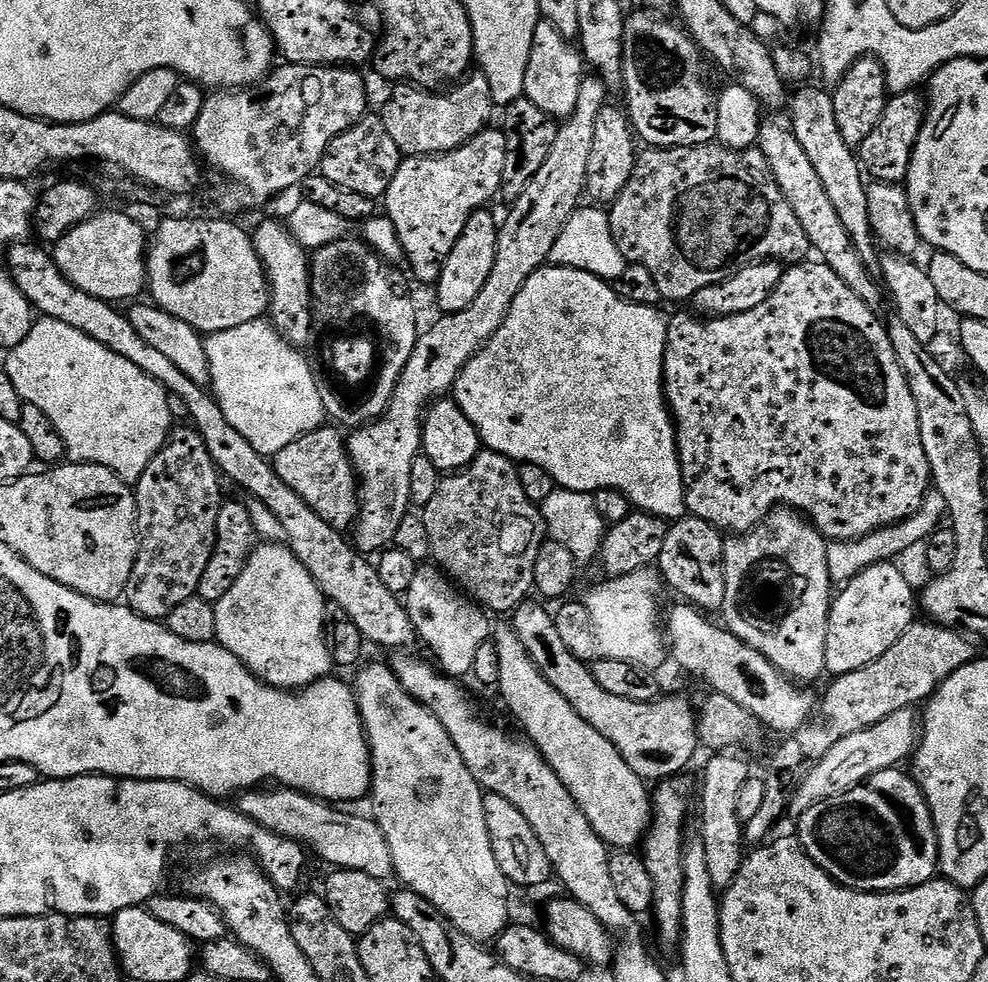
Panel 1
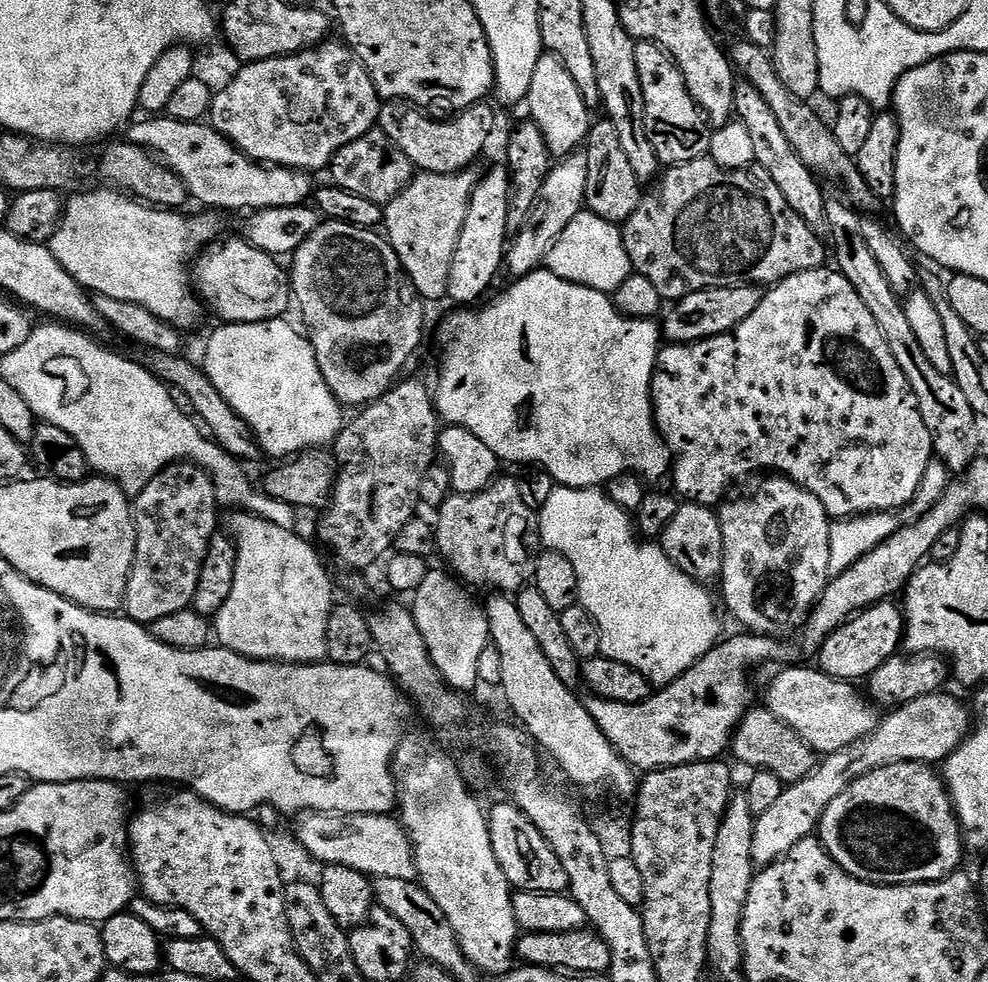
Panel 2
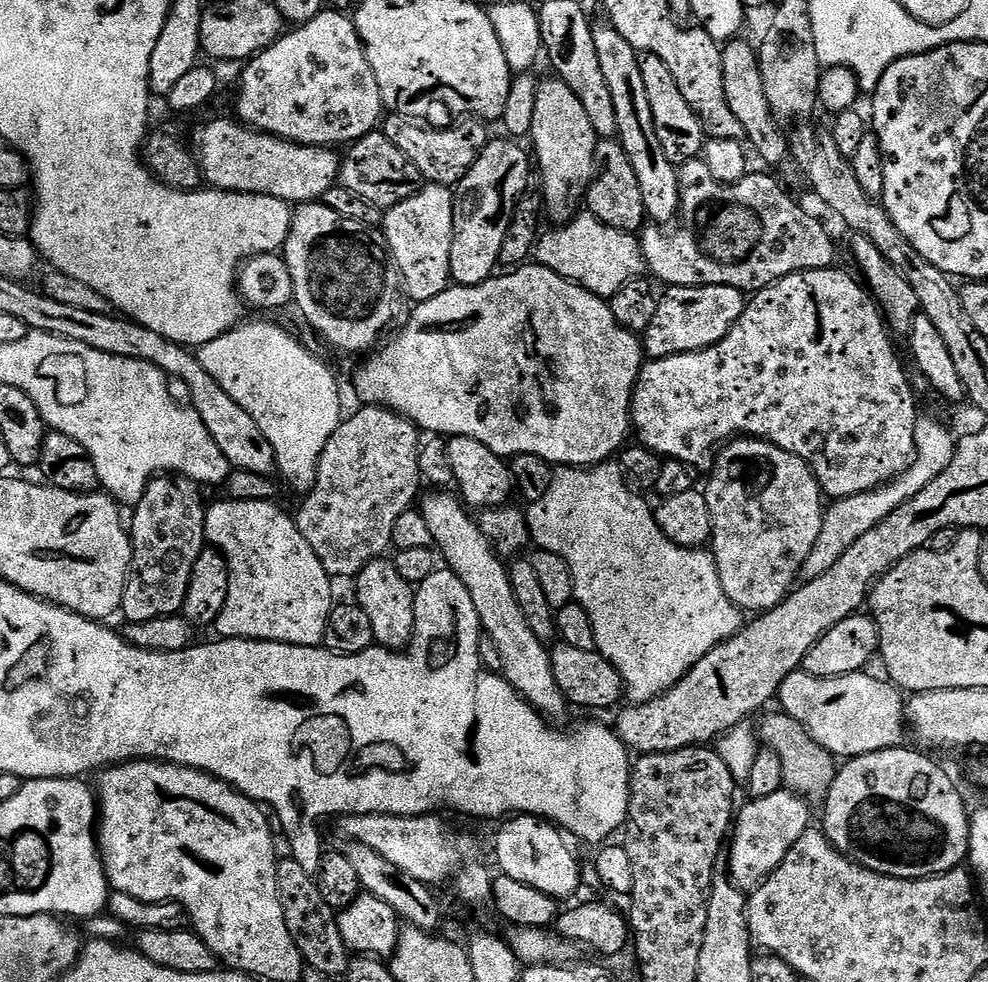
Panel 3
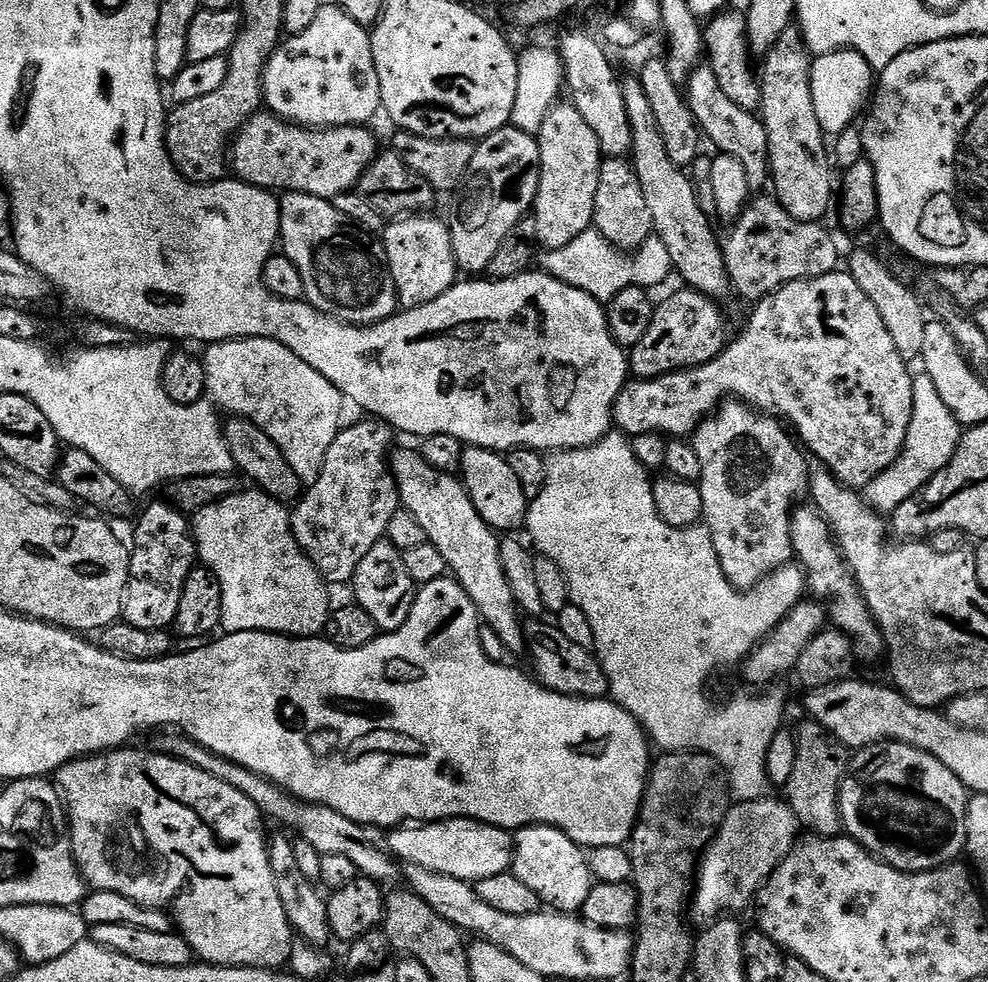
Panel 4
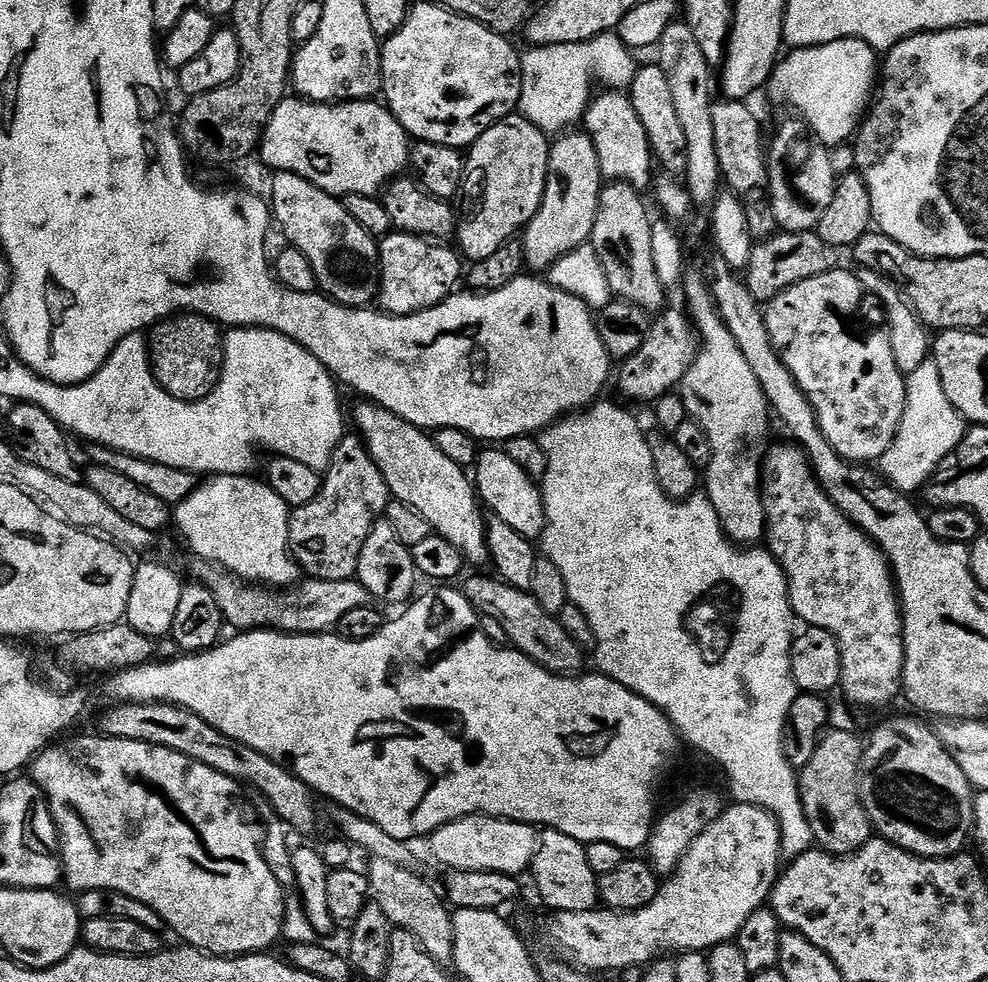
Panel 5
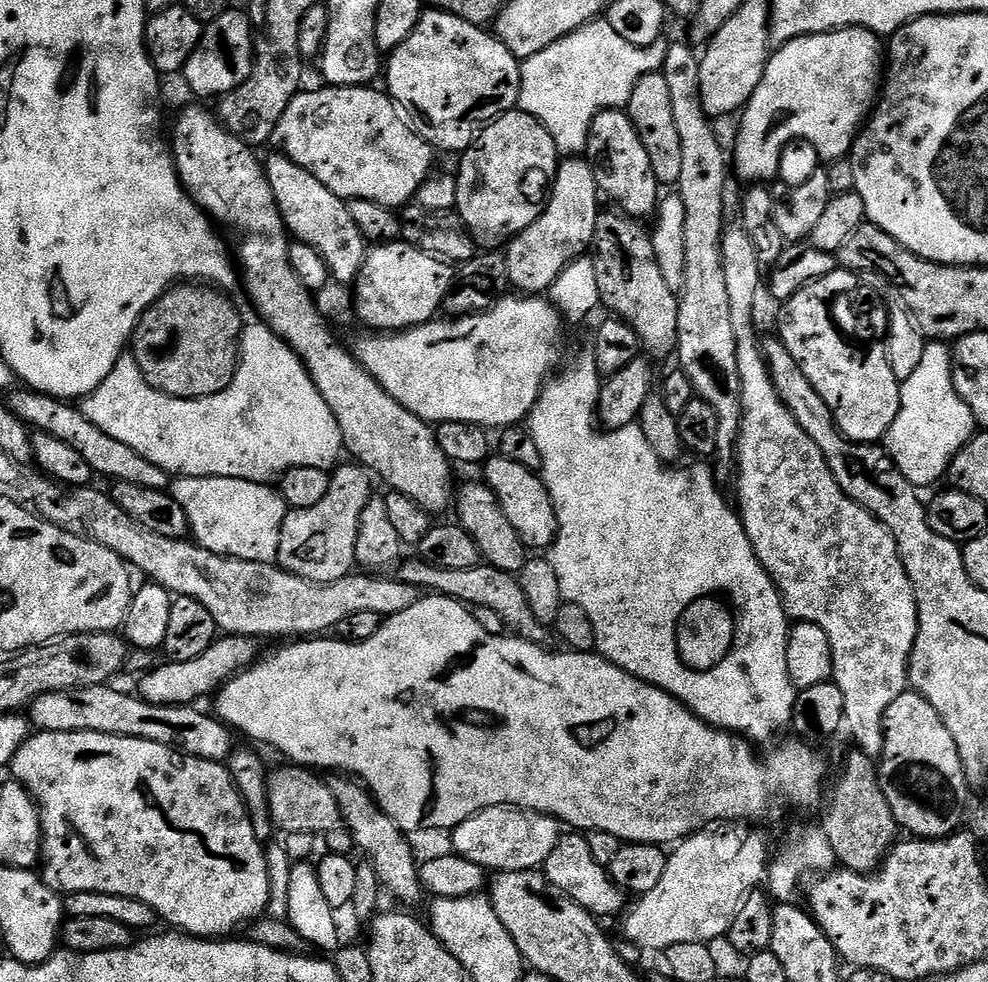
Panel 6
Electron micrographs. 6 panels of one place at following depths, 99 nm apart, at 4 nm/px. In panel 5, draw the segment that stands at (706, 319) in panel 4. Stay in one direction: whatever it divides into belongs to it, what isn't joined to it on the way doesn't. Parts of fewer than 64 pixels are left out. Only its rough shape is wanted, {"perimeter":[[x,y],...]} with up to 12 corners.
{"perimeter":[[665,307],[620,365],[620,392],[655,402],[696,356],[687,311]]}

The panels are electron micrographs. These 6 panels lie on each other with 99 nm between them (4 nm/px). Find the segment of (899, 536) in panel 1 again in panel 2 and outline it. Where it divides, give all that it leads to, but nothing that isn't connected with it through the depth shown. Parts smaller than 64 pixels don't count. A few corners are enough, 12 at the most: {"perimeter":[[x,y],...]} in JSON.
{"perimeter":[[929,464],[912,503],[837,519],[830,573],[914,523],[942,498],[948,467]]}

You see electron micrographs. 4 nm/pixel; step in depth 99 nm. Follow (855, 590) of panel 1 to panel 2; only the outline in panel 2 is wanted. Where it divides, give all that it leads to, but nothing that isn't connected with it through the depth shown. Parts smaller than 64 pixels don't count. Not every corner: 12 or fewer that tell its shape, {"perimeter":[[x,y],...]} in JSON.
{"perimeter":[[879,602],[818,650],[836,680],[864,682],[901,651],[904,613]]}

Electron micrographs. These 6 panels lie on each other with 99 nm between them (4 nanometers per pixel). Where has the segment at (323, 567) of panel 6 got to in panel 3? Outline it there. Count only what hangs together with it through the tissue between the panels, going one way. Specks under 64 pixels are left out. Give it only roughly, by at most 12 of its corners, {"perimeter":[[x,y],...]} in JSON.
{"perimeter":[[341,419],[294,516],[333,578],[392,548],[421,495],[421,429]]}

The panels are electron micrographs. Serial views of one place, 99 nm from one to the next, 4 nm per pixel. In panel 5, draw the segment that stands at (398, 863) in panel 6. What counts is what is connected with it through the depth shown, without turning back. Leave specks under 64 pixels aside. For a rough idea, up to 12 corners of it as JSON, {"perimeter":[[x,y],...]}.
{"perimeter":[[378,856],[368,891],[430,958],[454,954],[452,912],[419,871]]}

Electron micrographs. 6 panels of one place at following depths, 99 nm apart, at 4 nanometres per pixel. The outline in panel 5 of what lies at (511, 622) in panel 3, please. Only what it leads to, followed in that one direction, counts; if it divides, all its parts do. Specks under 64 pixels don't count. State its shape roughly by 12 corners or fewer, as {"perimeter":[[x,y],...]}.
{"perimeter":[[360,402],[356,428],[392,500],[469,565],[489,563],[469,473],[425,429]]}

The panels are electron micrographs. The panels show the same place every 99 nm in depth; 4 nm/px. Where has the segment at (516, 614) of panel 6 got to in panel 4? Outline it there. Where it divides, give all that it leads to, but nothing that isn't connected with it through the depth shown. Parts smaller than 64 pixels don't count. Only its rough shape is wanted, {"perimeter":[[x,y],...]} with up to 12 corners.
{"perimeter":[[554,622],[525,623],[535,679],[563,696],[609,695],[596,653]]}

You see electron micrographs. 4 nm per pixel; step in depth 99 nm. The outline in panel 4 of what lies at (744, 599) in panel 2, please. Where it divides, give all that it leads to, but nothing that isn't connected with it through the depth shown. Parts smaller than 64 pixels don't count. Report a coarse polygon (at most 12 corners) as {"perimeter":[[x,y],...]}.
{"perimeter":[[725,399],[690,440],[703,519],[741,590],[793,559],[810,488],[775,415]]}

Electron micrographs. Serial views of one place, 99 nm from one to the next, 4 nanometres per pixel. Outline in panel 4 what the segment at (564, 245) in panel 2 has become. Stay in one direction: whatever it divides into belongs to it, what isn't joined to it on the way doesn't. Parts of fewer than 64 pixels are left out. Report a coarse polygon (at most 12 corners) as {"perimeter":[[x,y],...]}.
{"perimeter":[[595,230],[541,251],[549,276],[601,302],[674,272],[655,234],[631,254]]}

